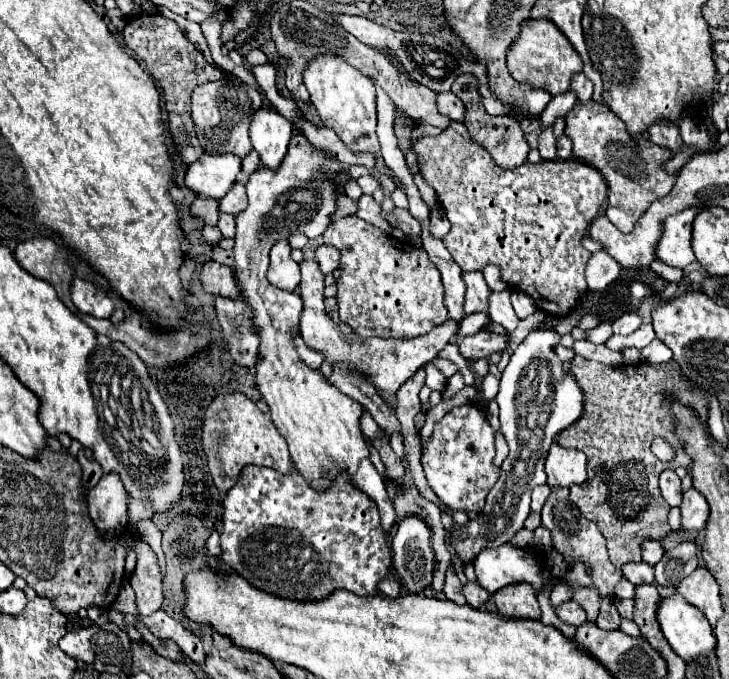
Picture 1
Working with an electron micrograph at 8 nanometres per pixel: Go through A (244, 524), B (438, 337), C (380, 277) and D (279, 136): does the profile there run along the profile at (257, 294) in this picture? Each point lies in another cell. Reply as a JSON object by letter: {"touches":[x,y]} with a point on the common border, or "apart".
{"A":{"touches":[355,488]},"B":{"touches":[302,308]},"C":{"touches":[327,228]},"D":{"touches":[285,153]}}

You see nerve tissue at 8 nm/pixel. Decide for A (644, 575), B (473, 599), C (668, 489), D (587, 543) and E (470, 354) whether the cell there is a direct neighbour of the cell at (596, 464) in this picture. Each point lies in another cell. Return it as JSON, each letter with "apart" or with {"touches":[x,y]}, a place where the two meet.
{"A":{"touches":[630,562]},"B":"apart","C":{"touches":[660,490]},"D":{"touches":[597,528]},"E":"apart"}

